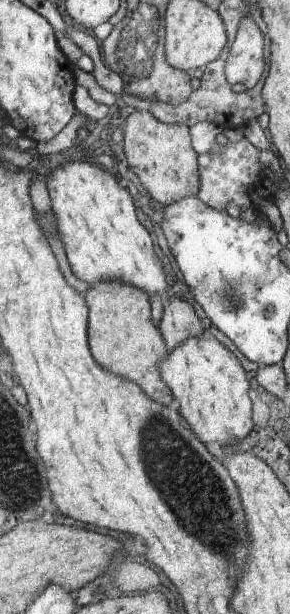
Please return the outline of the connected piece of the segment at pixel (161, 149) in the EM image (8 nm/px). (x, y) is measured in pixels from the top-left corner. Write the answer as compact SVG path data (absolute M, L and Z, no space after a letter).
M139 110L129 115L124 137L123 147L128 167L156 202L168 207L182 199L199 196L199 154L195 151L191 129L187 124L166 125L150 111Z

